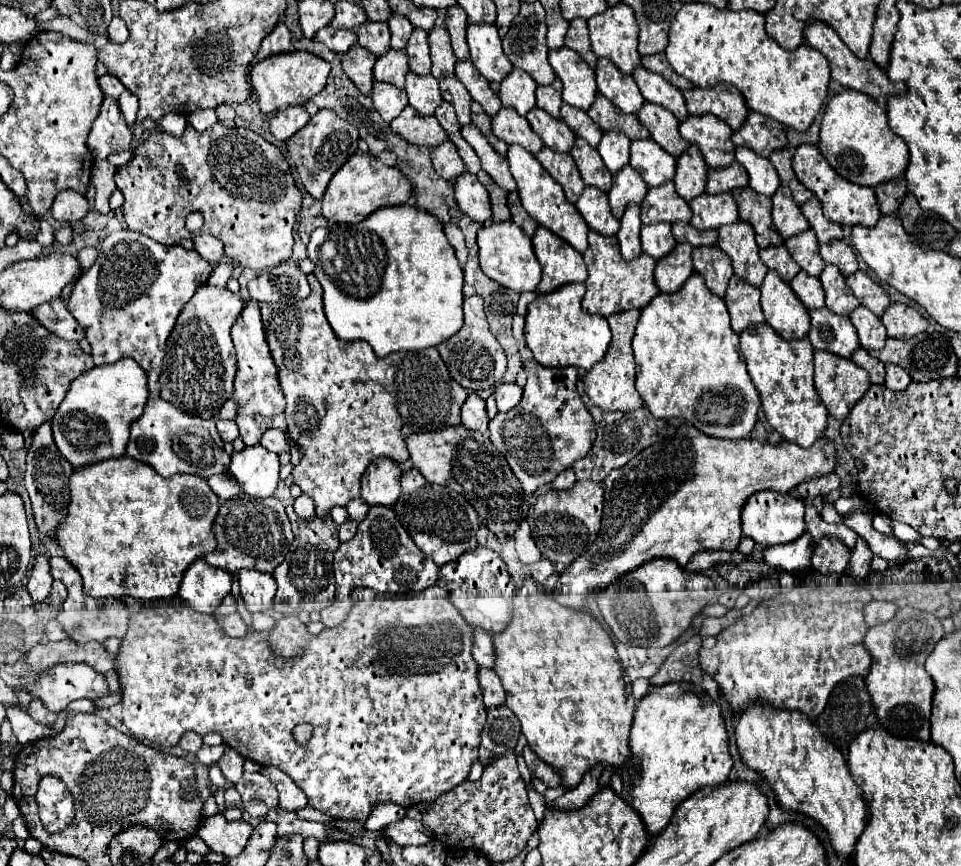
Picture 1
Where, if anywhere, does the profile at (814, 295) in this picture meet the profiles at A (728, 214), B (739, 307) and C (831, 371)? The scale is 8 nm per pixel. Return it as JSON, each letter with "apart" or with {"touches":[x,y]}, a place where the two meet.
{"A":"apart","B":"apart","C":"apart"}

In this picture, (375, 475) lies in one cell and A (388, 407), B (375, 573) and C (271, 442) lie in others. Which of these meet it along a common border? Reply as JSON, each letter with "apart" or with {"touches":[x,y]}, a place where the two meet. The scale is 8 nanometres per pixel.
{"A":{"touches":[367,466]},"B":{"touches":[382,505]},"C":"apart"}

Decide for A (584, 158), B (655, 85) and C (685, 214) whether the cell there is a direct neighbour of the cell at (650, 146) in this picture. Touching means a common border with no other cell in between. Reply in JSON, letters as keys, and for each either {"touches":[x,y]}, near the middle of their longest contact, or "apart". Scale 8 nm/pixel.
{"A":"apart","B":"apart","C":{"touches":[661,184]}}

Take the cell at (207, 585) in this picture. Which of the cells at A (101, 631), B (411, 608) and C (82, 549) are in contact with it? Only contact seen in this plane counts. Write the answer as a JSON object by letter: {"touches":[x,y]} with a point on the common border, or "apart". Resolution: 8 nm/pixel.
{"A":"apart","B":{"touches":[196,609]},"C":{"touches":[182,575]}}

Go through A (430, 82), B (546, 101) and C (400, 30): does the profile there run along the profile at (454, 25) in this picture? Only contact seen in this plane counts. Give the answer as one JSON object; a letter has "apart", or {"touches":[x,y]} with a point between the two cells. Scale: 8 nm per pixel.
{"A":"apart","B":"apart","C":"apart"}

